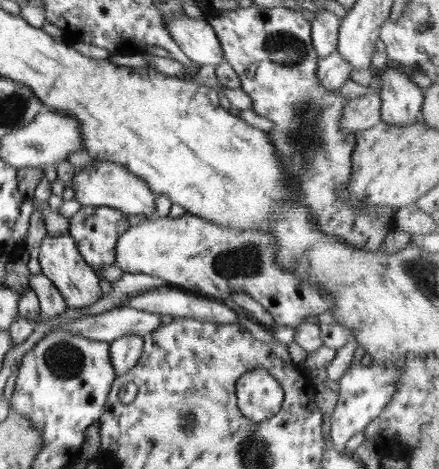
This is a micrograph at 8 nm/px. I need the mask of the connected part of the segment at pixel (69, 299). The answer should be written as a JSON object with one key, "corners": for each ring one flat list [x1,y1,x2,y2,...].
{"corners":[[69,234,56,235,55,237,48,237,47,235,40,242,39,248,42,274,48,276,48,279,60,290,67,308,82,308,98,302,102,295,100,277,90,265,85,263,75,240]]}

